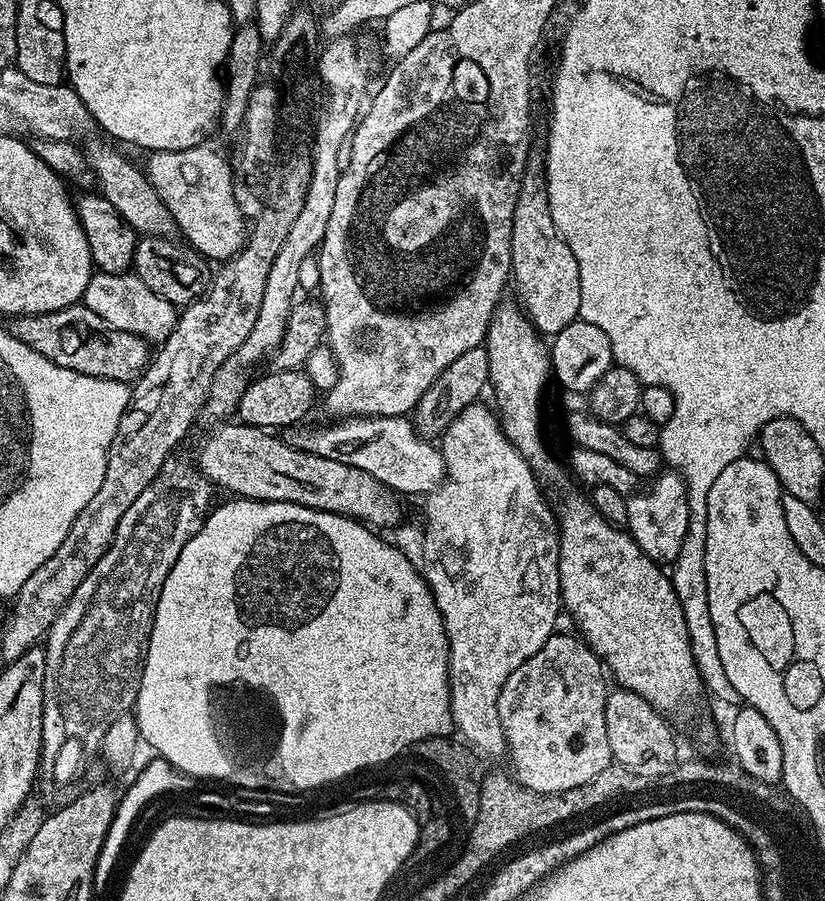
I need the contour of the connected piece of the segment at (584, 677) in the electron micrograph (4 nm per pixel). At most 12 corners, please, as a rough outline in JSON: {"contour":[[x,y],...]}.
{"contour":[[556,632],[498,696],[523,788],[554,793],[613,761],[610,688]]}

